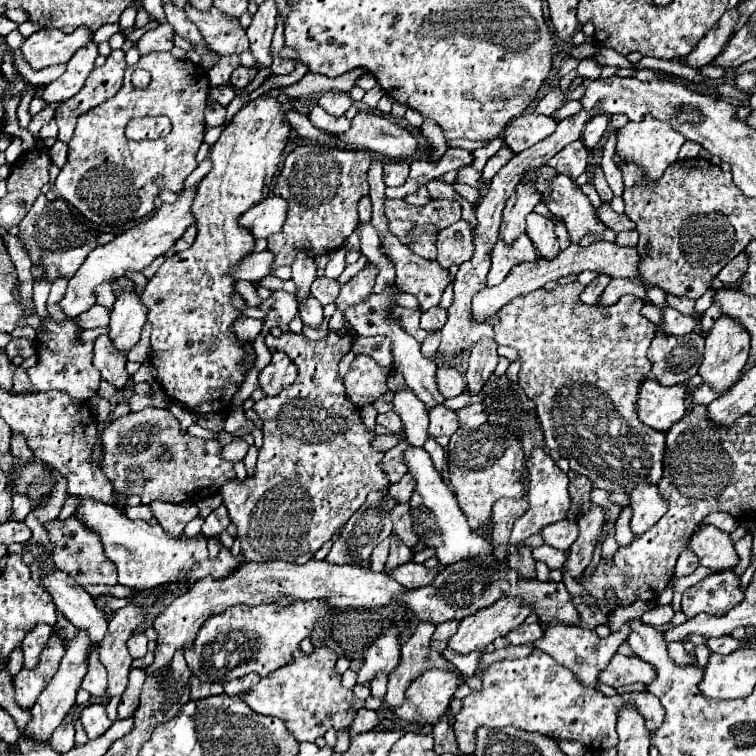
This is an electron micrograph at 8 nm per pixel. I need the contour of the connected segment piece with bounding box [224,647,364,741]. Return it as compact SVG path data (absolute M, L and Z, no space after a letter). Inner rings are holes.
M316 647L312 655L298 651L298 655L294 655L294 663L274 671L274 675L258 677L256 673L248 673L226 683L224 693L238 695L252 711L260 715L280 717L298 741L316 741L330 727L346 729L352 723L356 711L364 707L364 701L354 699L352 691L342 687L338 673L334 673L336 659L336 653L326 647ZM352 705L354 711L350 711Z

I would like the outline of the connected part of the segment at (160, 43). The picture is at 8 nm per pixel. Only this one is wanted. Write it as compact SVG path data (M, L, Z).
M168 23L156 25L136 41L136 49L140 55L152 53L152 51L170 51L174 47L172 35L174 35L174 31Z

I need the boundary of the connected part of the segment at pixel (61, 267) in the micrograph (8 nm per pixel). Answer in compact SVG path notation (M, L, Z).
M40 195L36 199L36 203L28 211L28 215L18 225L20 243L24 245L32 263L36 267L44 269L44 281L48 281L48 283L54 283L58 277L64 277L64 279L74 277L78 267L88 257L88 253L98 245L110 243L110 239L114 239L114 237L116 237L114 233L92 231L84 221L80 221L70 211L66 201L62 201L62 199L48 201L44 195Z

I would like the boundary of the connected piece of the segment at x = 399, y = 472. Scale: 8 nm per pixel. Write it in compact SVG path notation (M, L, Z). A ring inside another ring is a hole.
M400 441L394 449L384 453L382 471L386 473L390 483L396 483L396 481L400 481L406 475L406 465L402 463L402 451L404 449L406 449L406 441Z

